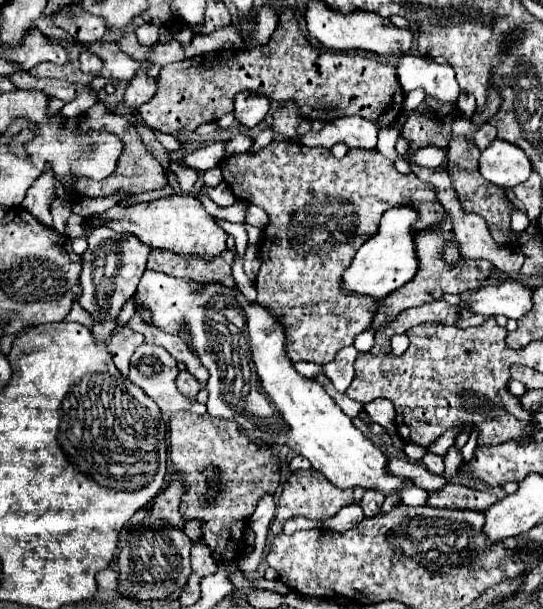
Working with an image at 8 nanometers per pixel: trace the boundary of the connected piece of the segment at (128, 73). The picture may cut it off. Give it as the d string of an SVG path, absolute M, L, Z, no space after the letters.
M94 42L94 44L88 44L88 48L104 60L104 70L102 70L104 78L130 80L130 78L134 78L138 66L140 66L136 60L122 54L118 50L116 42Z

